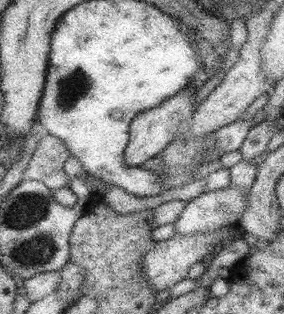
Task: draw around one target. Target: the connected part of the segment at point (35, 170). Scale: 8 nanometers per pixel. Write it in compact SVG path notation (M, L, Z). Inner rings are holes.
M57 136L42 137L24 171L24 179L37 180L45 184L49 191L59 190L69 185L64 162L69 158L65 142Z

